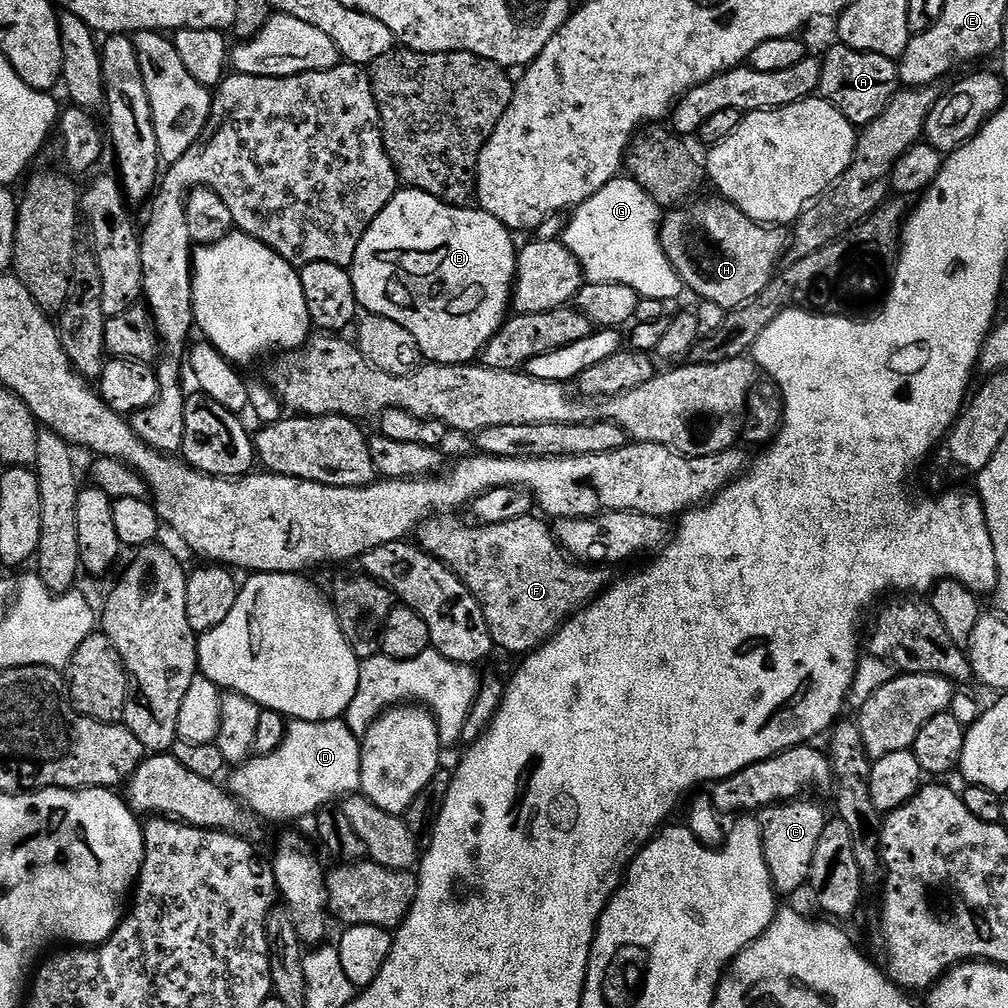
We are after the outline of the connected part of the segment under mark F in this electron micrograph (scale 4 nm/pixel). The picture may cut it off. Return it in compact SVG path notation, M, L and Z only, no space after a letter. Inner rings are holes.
M456 514L429 516L418 529L419 547L440 560L474 594L482 606L486 626L490 626L492 643L504 652L527 654L541 648L554 633L564 625L565 620L576 615L585 604L592 603L601 592L609 587L610 579L603 567L592 567L571 559L555 538L553 529L535 520L529 514L514 518L510 522L497 524L467 524Z

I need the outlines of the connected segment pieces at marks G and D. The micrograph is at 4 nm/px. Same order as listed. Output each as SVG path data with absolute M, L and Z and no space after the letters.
M617 178L606 182L606 186L602 186L602 190L598 190L586 202L579 204L567 217L562 242L580 263L580 269L584 271L587 283L610 282L630 286L630 290L634 290L645 300L671 302L671 300L679 298L680 292L685 291L685 286L680 280L680 275L674 270L670 258L666 258L666 254L662 250L661 219L662 209L655 204L654 198L649 196L636 180Z
M343 719L323 720L320 723L289 721L286 738L278 750L264 756L249 757L231 772L233 774L228 782L229 791L259 819L280 822L300 820L303 816L312 818L321 808L327 808L333 802L343 801L345 796L360 792L360 740Z

